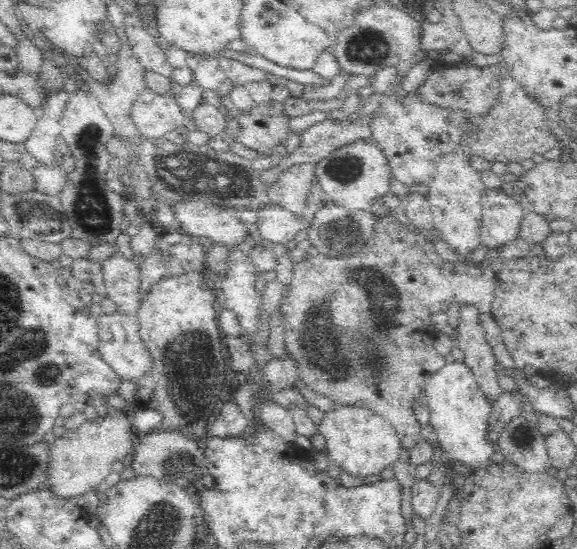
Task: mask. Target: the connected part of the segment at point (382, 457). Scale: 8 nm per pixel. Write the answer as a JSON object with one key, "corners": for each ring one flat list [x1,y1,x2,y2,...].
{"corners":[[339,405,326,412,319,424,319,433,325,438,325,449,330,460,346,473,359,478,379,474,398,460,402,443,394,426,380,414,361,406]]}

